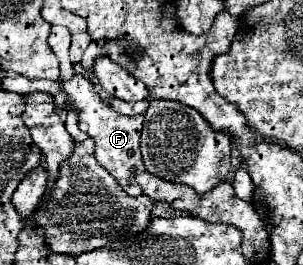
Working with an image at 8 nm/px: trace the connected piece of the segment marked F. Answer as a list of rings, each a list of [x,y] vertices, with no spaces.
[[[75,73],[69,81],[59,81],[59,85],[61,85],[61,91],[67,95],[67,103],[61,107],[61,111],[63,113],[69,113],[69,111],[81,113],[81,117],[77,117],[79,129],[83,129],[95,141],[95,157],[99,159],[99,163],[119,181],[119,185],[127,191],[127,195],[139,197],[143,191],[141,191],[141,187],[137,187],[135,177],[145,171],[145,163],[143,163],[141,151],[139,151],[143,115],[125,117],[125,115],[117,113],[109,103],[105,103],[99,97],[93,81],[83,75]]]

